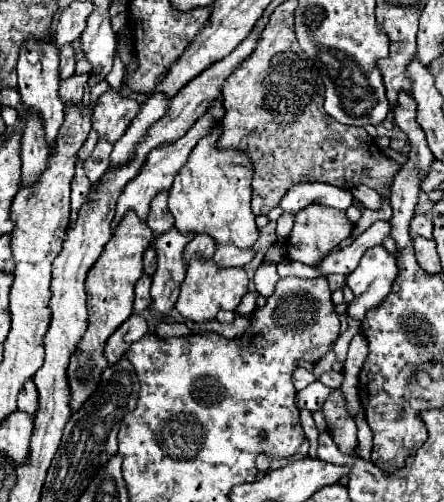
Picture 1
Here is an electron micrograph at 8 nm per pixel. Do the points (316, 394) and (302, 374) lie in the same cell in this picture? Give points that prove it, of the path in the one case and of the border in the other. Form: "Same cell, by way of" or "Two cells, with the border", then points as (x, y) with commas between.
Two cells, with the border (296, 392), (306, 389), (308, 386), (310, 386), (311, 383), (318, 382)

